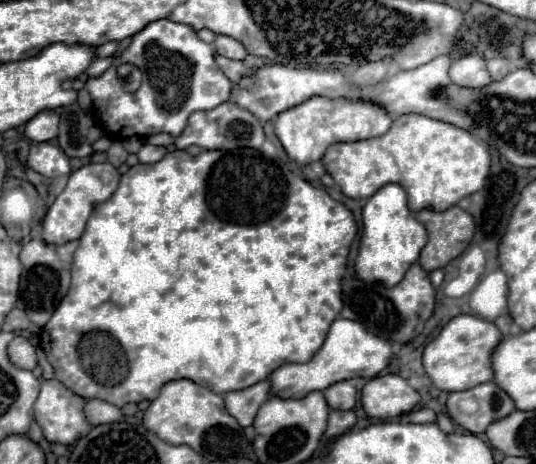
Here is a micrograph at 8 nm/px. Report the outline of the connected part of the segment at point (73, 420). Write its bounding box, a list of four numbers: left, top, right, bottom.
[34,378,90,444]

